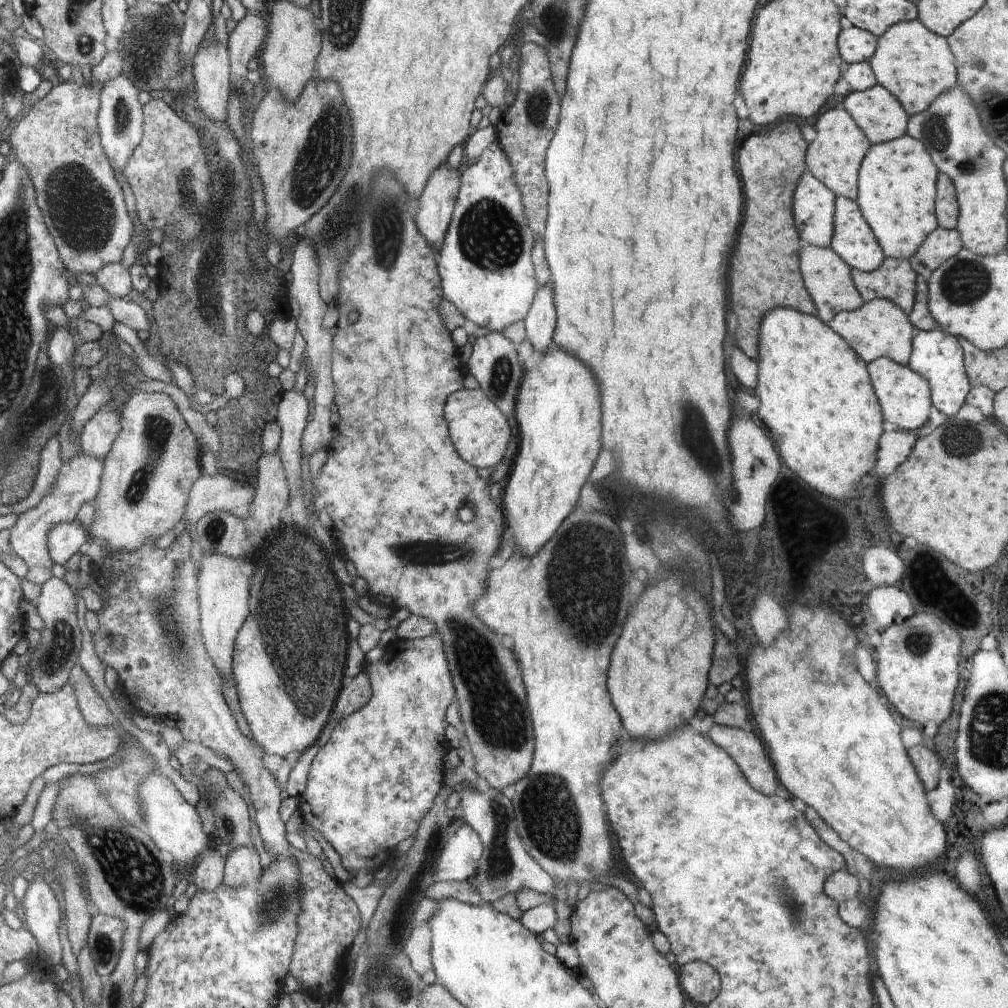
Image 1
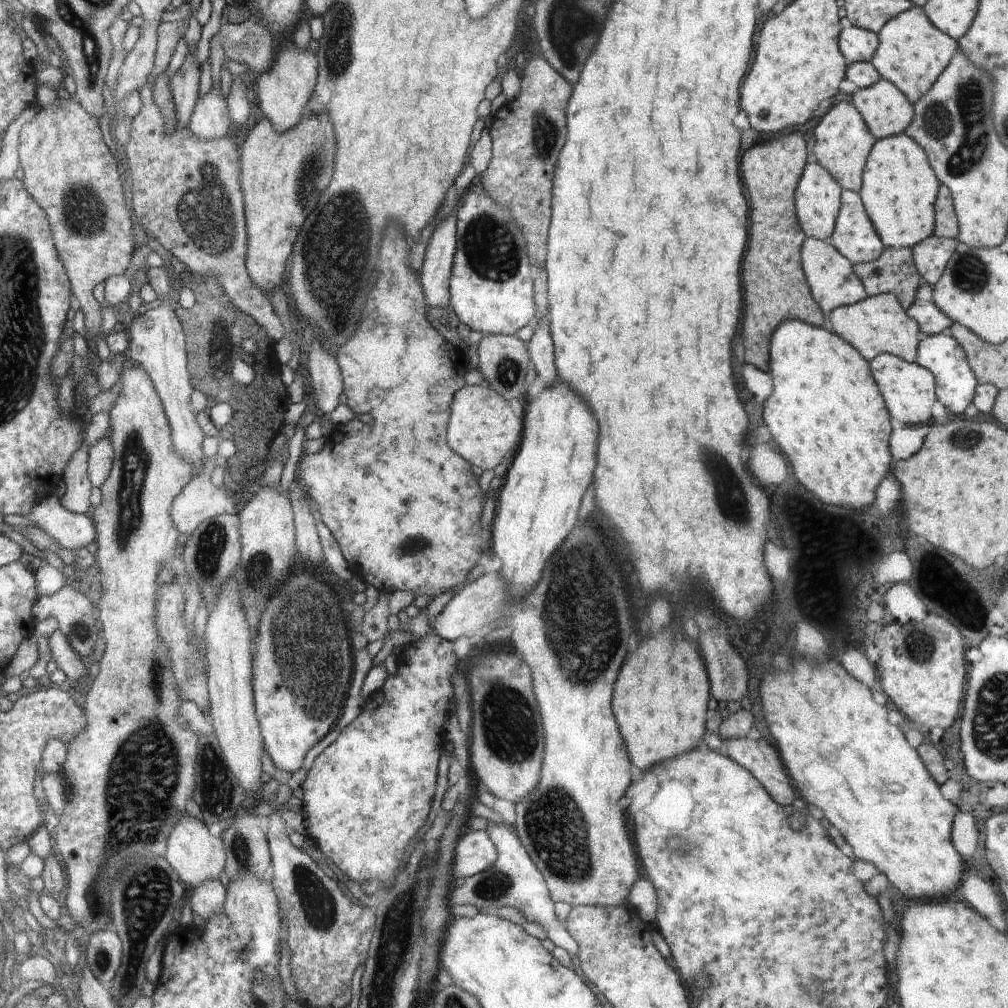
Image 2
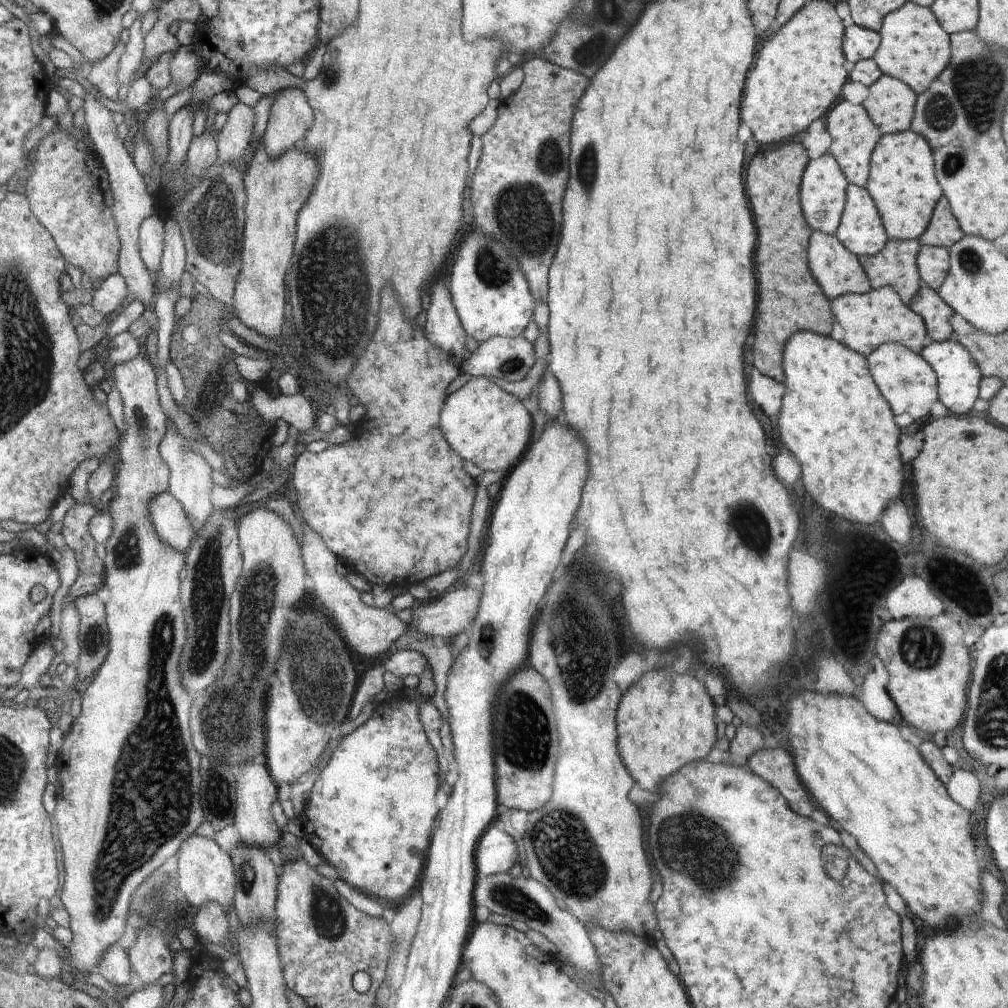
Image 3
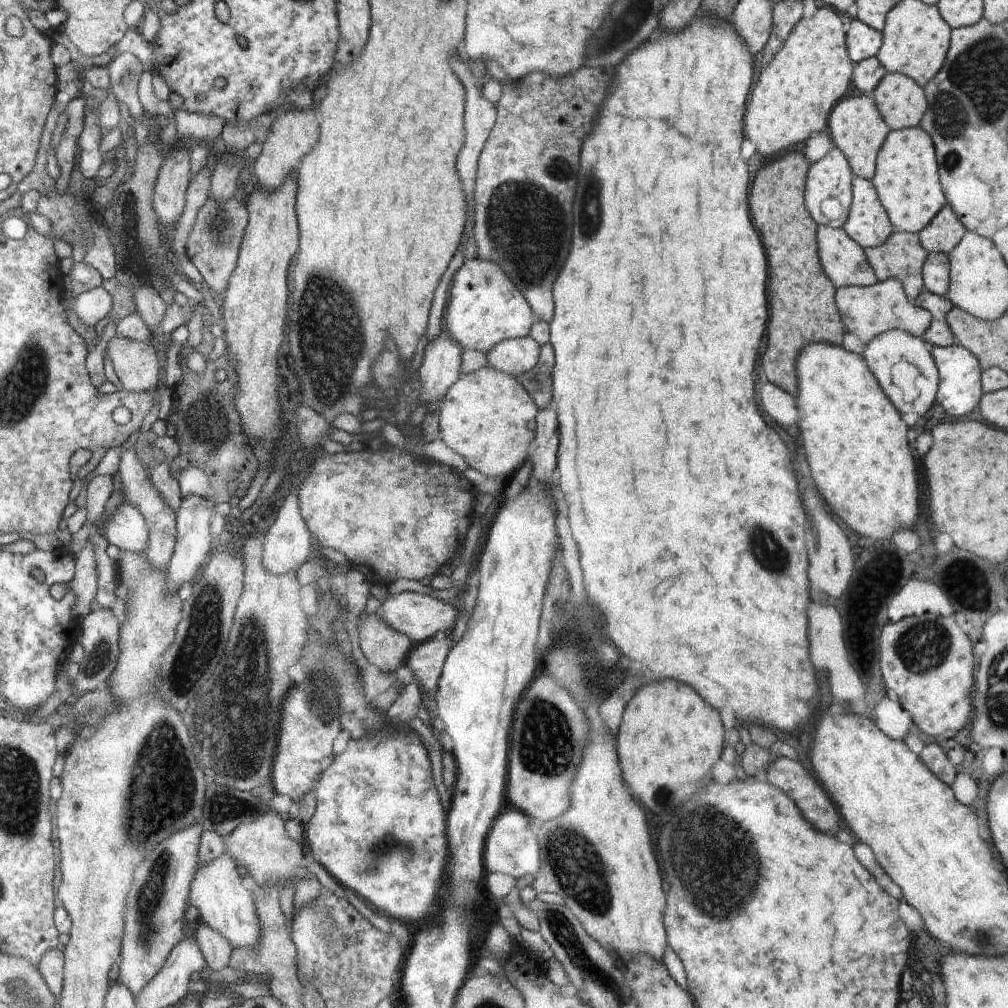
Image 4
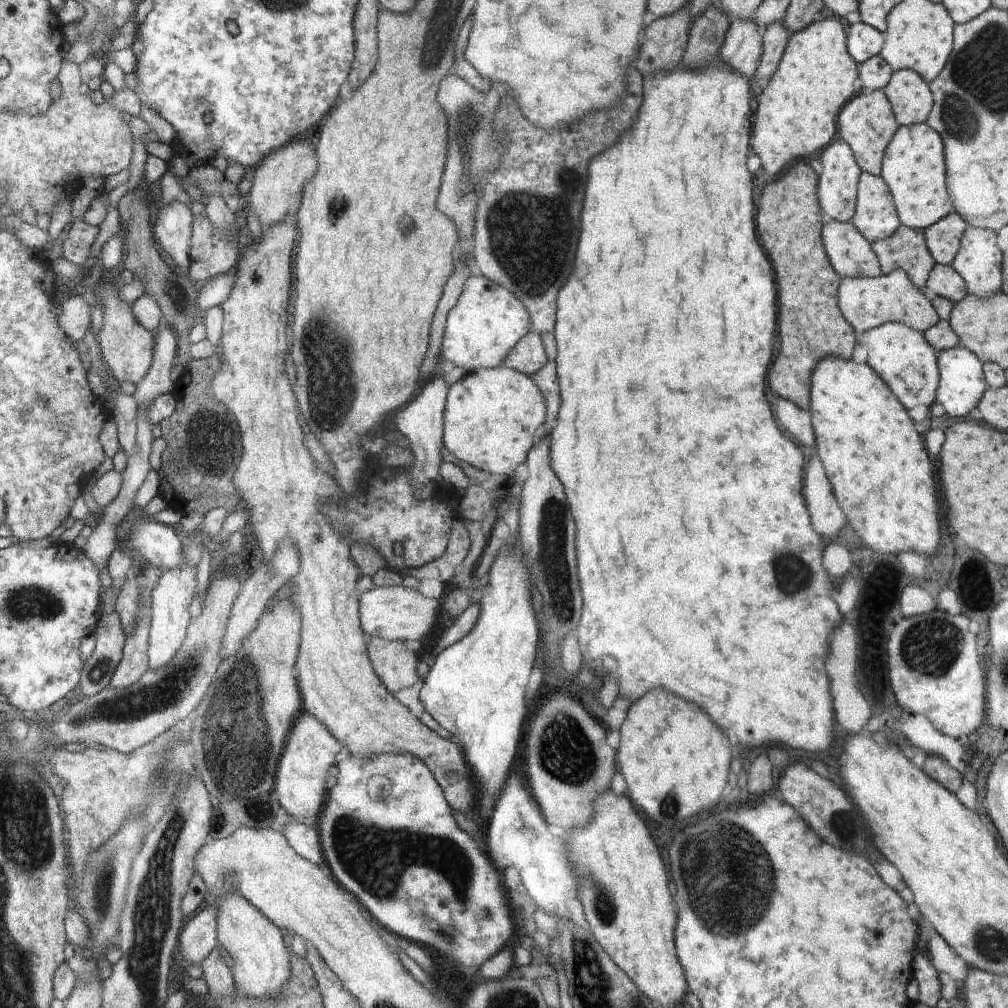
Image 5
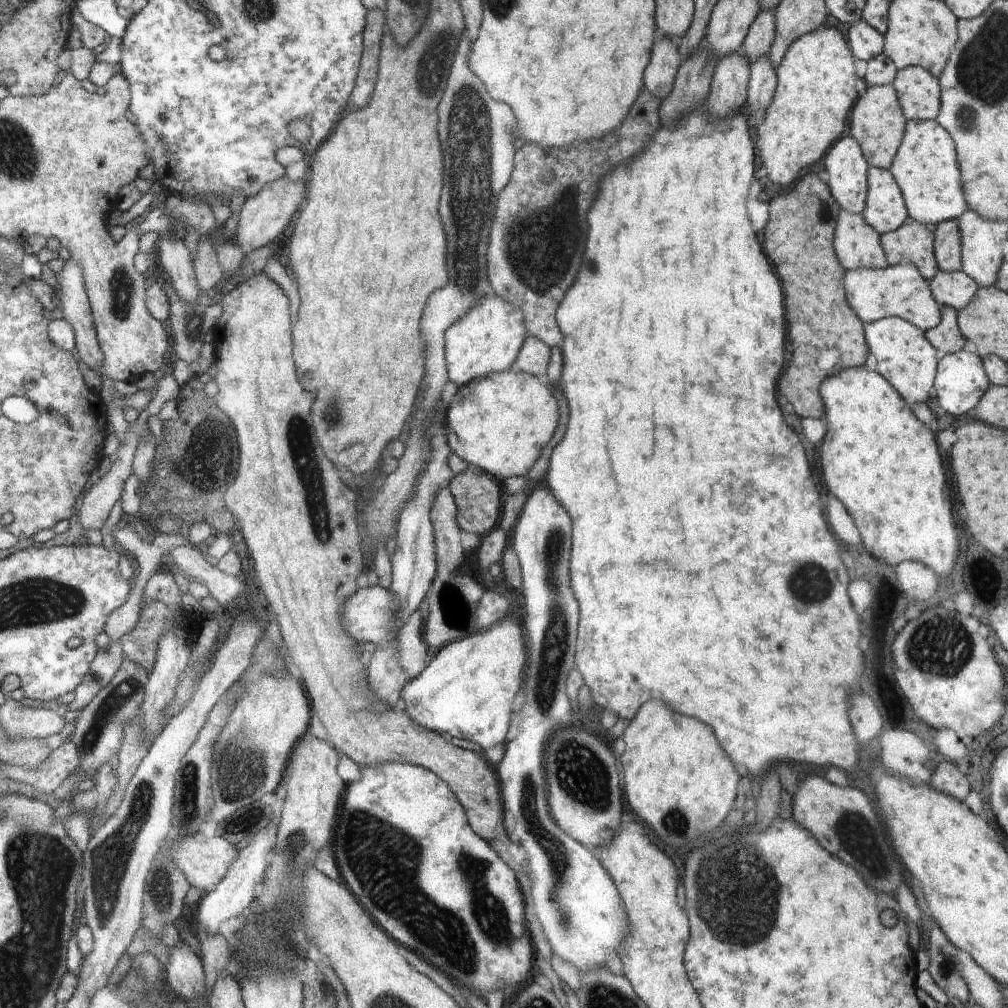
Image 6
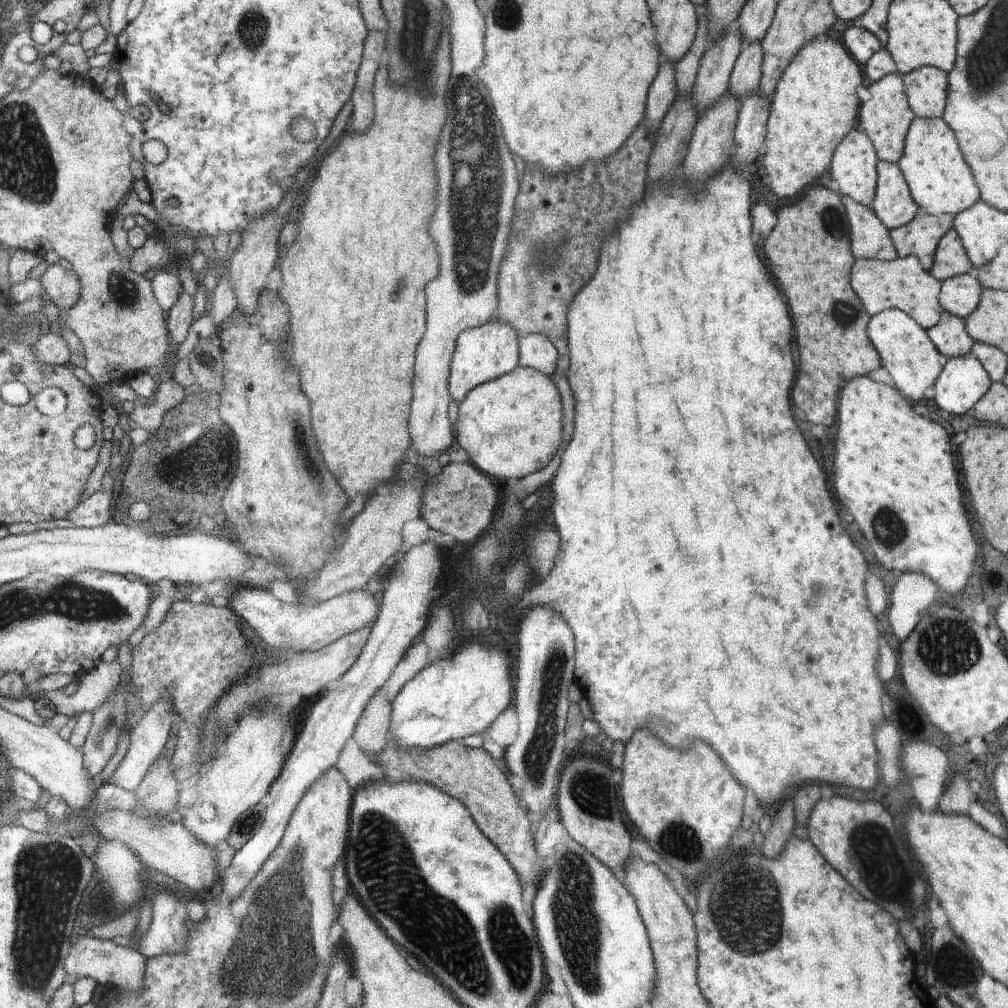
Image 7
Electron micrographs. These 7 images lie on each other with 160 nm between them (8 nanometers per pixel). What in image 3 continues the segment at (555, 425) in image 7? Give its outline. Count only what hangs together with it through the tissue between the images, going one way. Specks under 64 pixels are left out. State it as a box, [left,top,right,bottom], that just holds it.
[441,376,532,472]

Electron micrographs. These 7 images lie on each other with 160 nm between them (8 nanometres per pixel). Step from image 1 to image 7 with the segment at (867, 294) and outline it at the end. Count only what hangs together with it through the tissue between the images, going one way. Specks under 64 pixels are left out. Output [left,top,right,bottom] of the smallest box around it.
[889,208,954,271]

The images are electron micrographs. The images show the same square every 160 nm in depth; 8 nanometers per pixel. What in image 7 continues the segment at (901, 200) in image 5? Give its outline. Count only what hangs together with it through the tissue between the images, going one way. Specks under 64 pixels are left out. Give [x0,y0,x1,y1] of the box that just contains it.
[897,116,980,215]

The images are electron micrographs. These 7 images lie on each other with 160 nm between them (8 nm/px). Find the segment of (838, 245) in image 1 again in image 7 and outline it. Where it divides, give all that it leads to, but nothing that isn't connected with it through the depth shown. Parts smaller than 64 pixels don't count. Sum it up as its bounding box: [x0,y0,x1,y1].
[871,160,918,230]

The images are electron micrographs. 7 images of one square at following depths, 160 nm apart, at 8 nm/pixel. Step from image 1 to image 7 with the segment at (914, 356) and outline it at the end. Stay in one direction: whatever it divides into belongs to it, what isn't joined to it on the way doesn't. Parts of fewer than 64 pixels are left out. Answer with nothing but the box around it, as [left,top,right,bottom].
[934,354,992,414]

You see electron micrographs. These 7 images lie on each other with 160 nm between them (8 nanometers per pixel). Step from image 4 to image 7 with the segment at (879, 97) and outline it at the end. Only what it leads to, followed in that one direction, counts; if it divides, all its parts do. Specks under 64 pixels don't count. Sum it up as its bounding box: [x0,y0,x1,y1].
[901,66,948,118]

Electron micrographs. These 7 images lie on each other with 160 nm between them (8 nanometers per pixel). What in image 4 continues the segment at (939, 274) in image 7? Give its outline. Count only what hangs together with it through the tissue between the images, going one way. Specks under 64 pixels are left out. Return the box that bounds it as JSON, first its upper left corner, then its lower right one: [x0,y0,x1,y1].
[919,204,967,254]

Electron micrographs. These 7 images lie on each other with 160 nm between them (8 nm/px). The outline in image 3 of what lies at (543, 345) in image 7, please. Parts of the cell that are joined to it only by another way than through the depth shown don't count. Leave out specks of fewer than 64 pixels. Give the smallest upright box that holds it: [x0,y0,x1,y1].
[461,336,536,382]

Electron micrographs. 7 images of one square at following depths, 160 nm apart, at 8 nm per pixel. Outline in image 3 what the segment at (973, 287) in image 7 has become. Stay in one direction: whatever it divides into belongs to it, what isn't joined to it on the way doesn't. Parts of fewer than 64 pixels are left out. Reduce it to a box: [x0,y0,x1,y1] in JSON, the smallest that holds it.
[916,244,949,292]

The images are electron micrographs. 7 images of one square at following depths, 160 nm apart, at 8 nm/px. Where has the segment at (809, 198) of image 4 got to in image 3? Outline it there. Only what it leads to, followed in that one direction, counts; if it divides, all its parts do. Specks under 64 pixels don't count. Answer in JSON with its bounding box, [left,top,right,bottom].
[801,153,849,235]

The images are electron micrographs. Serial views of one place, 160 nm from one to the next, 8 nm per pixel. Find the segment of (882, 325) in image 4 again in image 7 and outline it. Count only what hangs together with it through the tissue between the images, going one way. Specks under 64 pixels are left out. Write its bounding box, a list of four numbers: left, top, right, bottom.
[852,255,944,330]

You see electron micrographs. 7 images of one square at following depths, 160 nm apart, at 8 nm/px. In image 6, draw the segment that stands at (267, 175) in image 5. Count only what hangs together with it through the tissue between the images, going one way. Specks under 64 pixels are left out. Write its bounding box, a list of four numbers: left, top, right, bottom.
[234,177,310,256]

